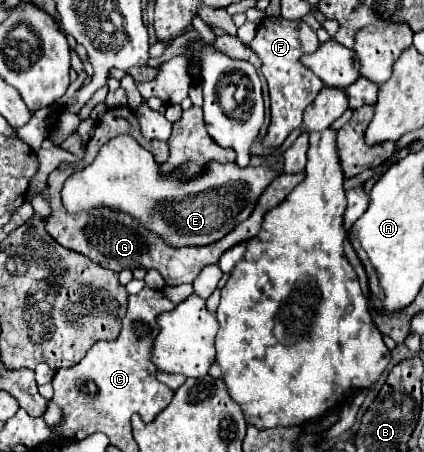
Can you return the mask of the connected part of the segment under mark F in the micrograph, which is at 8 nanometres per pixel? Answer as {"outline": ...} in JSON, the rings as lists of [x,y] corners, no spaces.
{"outline":[[[265,17],[257,25],[257,35],[249,43],[249,49],[263,61],[261,73],[267,79],[271,95],[271,125],[263,139],[267,147],[281,145],[293,129],[301,127],[305,107],[315,101],[315,97],[323,89],[323,81],[299,61],[303,53],[311,53],[315,51],[315,47],[319,47],[317,33],[303,19],[287,21],[281,17]]]}

